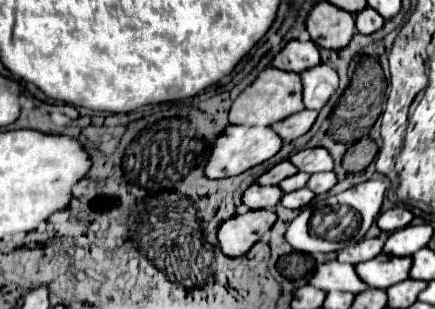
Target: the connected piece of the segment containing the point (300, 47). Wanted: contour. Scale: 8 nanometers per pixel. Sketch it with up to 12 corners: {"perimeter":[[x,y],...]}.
{"perimeter":[[290,41],[274,67],[302,73],[320,63],[312,41]]}

